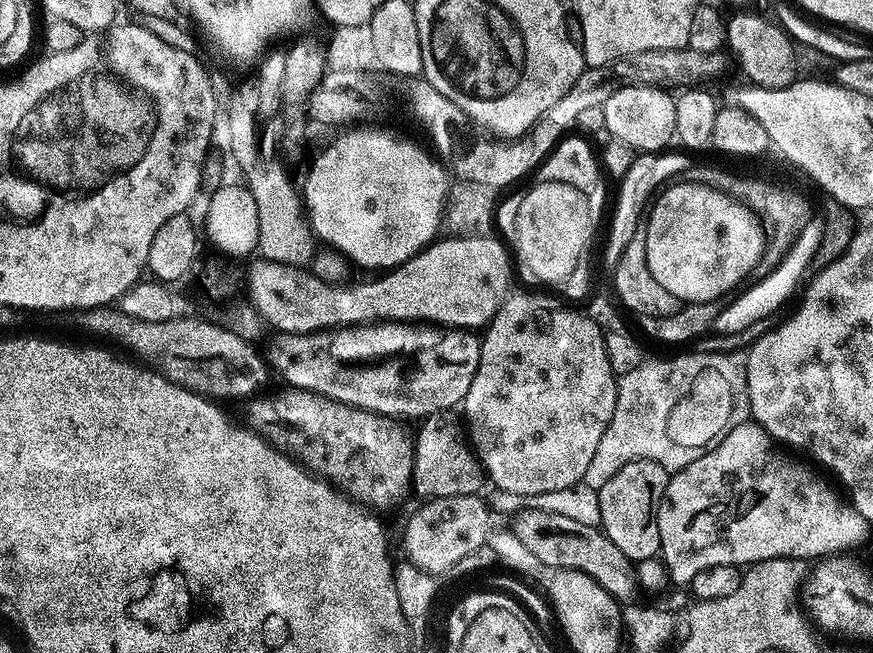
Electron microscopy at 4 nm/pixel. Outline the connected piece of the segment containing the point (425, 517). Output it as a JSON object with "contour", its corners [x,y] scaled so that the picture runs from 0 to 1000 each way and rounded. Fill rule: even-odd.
{"contour":[[[546,755],[536,758],[515,758],[494,761],[486,770],[467,796],[463,809],[463,836],[465,839],[464,851],[468,862],[479,865],[481,870],[488,870],[491,877],[498,882],[520,868],[528,865],[532,855],[538,847],[552,838],[558,832],[561,816],[561,790],[564,792],[558,767]]]}

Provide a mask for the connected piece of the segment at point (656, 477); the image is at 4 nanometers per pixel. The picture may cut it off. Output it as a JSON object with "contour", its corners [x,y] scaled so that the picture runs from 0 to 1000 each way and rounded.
{"contour":[[[727,704],[717,708],[717,714],[712,714],[712,720],[708,720],[703,732],[694,738],[694,744],[685,749],[688,769],[686,807],[722,859],[739,858],[755,847],[754,781],[765,743],[766,727],[754,708]]]}

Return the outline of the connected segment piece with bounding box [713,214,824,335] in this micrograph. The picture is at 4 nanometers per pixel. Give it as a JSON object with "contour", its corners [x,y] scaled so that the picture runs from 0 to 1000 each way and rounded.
{"contour":[[[932,328],[924,340],[904,386],[899,389],[892,406],[883,415],[879,415],[875,426],[850,449],[841,462],[829,472],[825,472],[817,490],[817,504],[824,513],[848,510],[859,498],[872,495],[889,476],[910,447],[922,413],[927,412],[937,377],[940,375],[944,337],[940,329]]]}

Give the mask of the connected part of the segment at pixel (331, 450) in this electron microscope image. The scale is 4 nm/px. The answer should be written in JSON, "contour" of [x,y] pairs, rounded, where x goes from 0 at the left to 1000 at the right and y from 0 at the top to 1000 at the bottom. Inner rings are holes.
{"contour":[[[362,600],[331,602],[313,613],[288,614],[288,654],[308,680],[418,773],[442,772],[468,752],[474,686],[471,678],[463,680],[463,662],[450,639],[403,625]]]}

